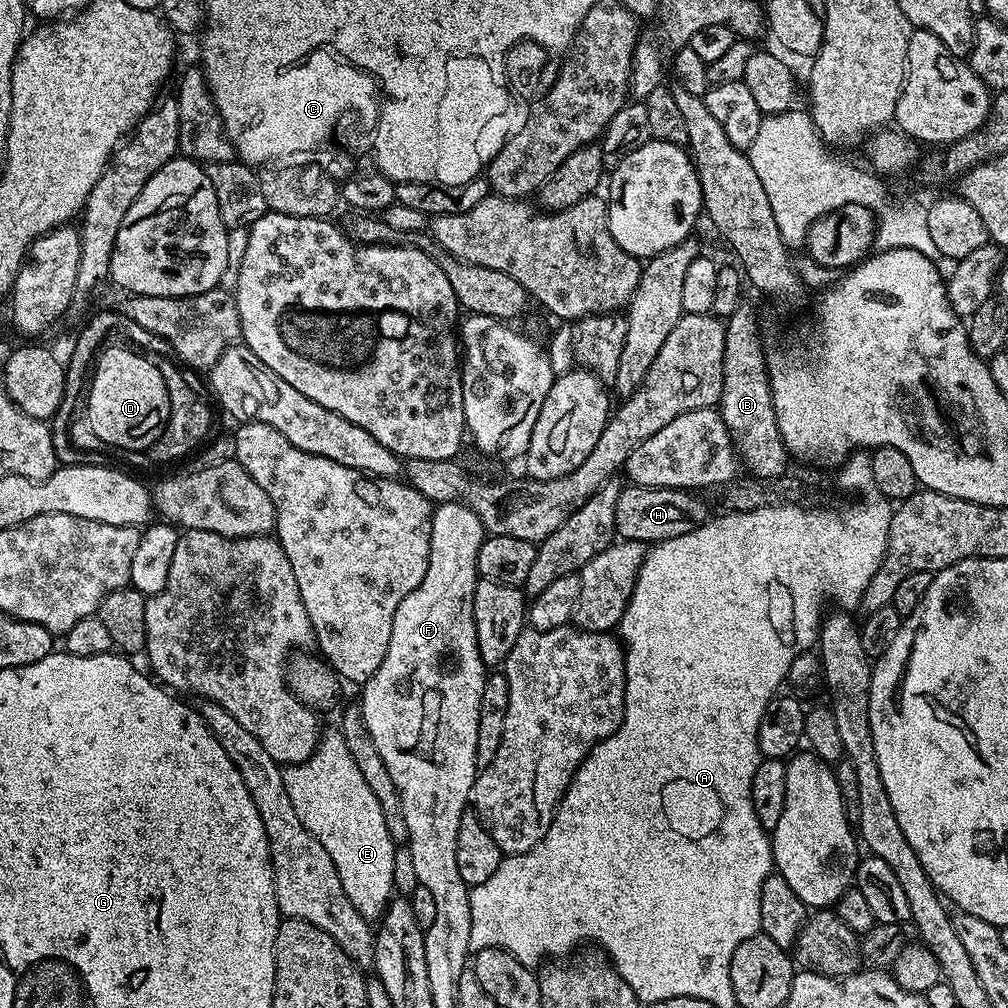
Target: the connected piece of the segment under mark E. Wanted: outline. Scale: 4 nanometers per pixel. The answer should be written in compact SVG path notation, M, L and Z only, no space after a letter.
M325 731L310 759L301 764L287 765L283 773L286 794L298 813L298 819L310 834L314 834L314 838L318 838L318 842L322 842L322 846L326 846L326 854L330 854L330 862L334 862L334 870L338 870L342 890L346 890L346 898L350 898L354 910L358 910L364 920L379 921L394 896L394 854L398 844L392 838L389 817L385 816L378 798L374 798L374 790L370 790L358 770L342 732Z

